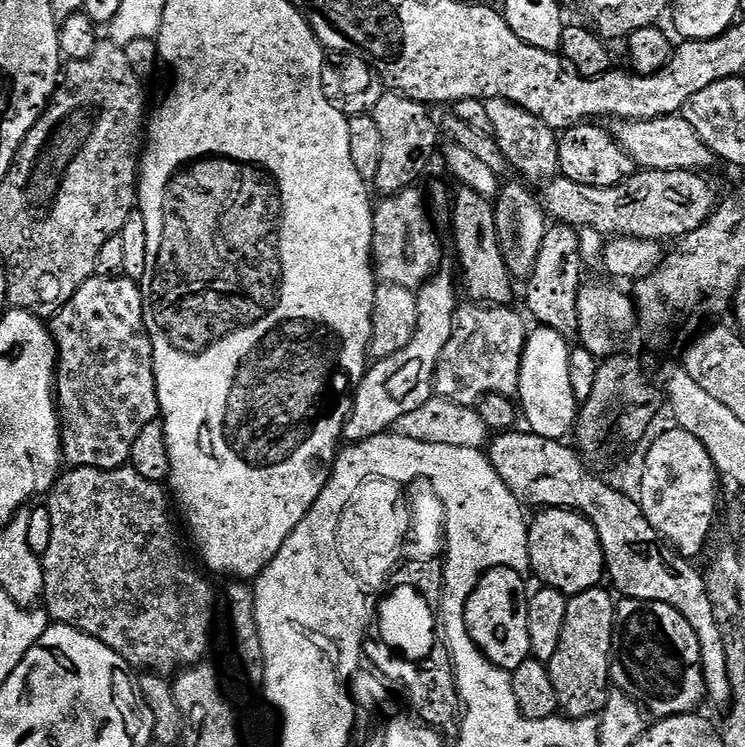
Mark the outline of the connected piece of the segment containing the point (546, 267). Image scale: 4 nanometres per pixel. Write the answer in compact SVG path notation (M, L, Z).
M556 222L549 227L538 252L538 262L526 281L528 308L537 325L554 330L565 338L572 338L579 330L578 296L585 279L586 265L580 253L580 233L571 224Z

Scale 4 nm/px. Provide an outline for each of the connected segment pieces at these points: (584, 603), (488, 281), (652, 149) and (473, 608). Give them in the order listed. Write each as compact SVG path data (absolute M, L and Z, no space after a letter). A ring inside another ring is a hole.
M601 586L568 597L566 622L562 626L562 638L558 642L558 650L554 650L554 658L547 661L550 682L554 682L554 690L557 692L559 711L565 717L574 720L581 720L587 716L595 717L604 711L608 701L612 661L614 659L617 606L617 601L612 600L611 595L613 596L613 593L607 587Z
M463 186L457 189L450 200L450 221L452 220L452 236L456 239L456 252L460 255L460 268L464 271L463 291L464 288L468 291L469 301L478 304L511 305L514 277L510 274L500 249L495 203L478 194L478 190Z
M683 115L663 116L653 120L622 120L615 125L616 140L630 154L635 163L644 170L705 170L718 157L710 146L698 136L694 126L684 120Z
M493 568L476 583L468 600L468 630L470 638L484 652L494 666L515 670L532 656L528 621L526 619L526 591L524 580L515 568Z

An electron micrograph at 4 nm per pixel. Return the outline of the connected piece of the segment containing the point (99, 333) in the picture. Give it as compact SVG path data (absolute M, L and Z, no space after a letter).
M93 276L51 317L50 331L56 343L54 395L60 413L63 459L77 468L125 467L142 429L160 416L154 354L144 321L144 299L139 283L127 278Z

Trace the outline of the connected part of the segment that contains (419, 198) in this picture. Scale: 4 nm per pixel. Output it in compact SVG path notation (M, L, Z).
M416 188L396 192L375 205L372 214L372 259L374 271L383 283L419 290L441 267L440 240L431 222L424 217L424 208L426 212L425 197Z

